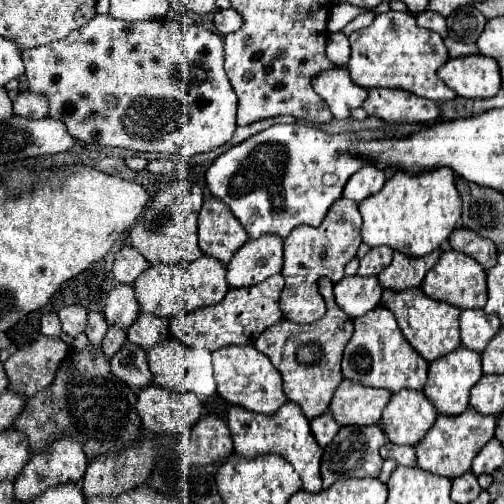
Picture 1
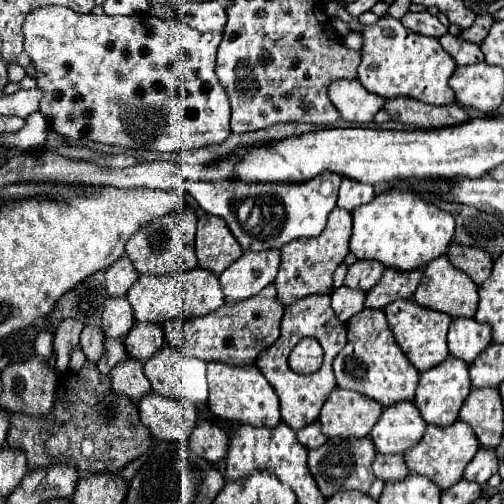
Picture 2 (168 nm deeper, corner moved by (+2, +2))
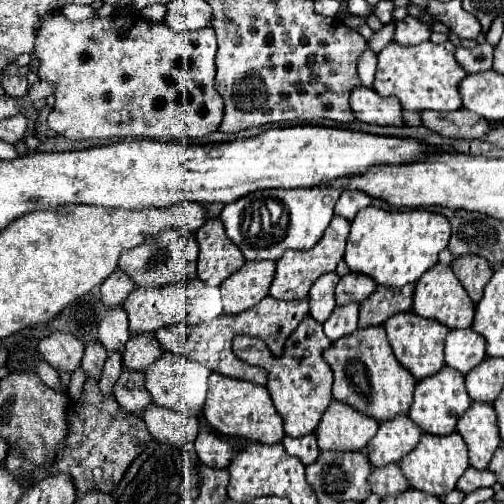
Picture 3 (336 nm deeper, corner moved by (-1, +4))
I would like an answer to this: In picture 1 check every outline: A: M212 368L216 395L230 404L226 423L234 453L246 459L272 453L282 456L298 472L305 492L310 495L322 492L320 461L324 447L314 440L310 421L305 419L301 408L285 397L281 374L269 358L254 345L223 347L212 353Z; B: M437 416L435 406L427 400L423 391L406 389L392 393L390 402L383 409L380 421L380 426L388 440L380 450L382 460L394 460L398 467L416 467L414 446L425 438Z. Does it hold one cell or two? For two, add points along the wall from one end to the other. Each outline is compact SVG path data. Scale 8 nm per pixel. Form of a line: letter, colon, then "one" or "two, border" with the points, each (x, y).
A: two, border (288, 401), (271, 414), (258, 413), (236, 404), (230, 405)
B: two, border (387, 441), (409, 444), (413, 447)

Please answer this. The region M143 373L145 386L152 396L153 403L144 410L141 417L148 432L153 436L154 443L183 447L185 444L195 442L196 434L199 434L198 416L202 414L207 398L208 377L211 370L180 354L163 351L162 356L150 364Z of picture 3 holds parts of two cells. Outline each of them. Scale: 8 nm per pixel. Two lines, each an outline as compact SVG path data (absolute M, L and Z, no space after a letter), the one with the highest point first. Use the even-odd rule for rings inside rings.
M163 351L154 363L146 368L145 386L152 396L153 404L163 406L169 410L185 413L185 415L200 416L207 398L208 377L211 370L203 364L188 360L180 354Z
M153 404L148 406L141 415L148 432L153 436L156 444L170 444L183 447L196 441L198 416L169 410L163 406Z

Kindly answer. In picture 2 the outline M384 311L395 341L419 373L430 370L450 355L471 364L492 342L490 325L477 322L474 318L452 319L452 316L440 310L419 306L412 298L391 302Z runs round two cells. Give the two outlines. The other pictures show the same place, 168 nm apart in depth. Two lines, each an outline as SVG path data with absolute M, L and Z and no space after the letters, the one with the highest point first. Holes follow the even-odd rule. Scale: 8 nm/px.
M412 298L391 302L391 305L388 305L384 311L395 341L403 349L412 366L419 370L419 373L430 370L433 366L443 362L447 356L450 356L447 336L452 316L440 312L440 310L419 306Z
M454 318L449 325L449 354L461 358L467 364L471 364L491 342L491 326L477 322L474 318Z

